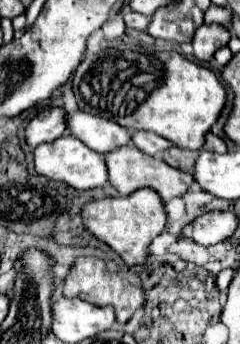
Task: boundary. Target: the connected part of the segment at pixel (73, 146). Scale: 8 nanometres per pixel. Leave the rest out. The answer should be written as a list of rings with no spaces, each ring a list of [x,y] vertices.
[[[62,135],[56,141],[38,145],[34,149],[34,169],[38,175],[58,181],[58,183],[64,183],[76,191],[88,191],[94,187],[102,187],[108,181],[104,157],[100,153],[88,149],[80,139],[70,137],[70,135]]]

